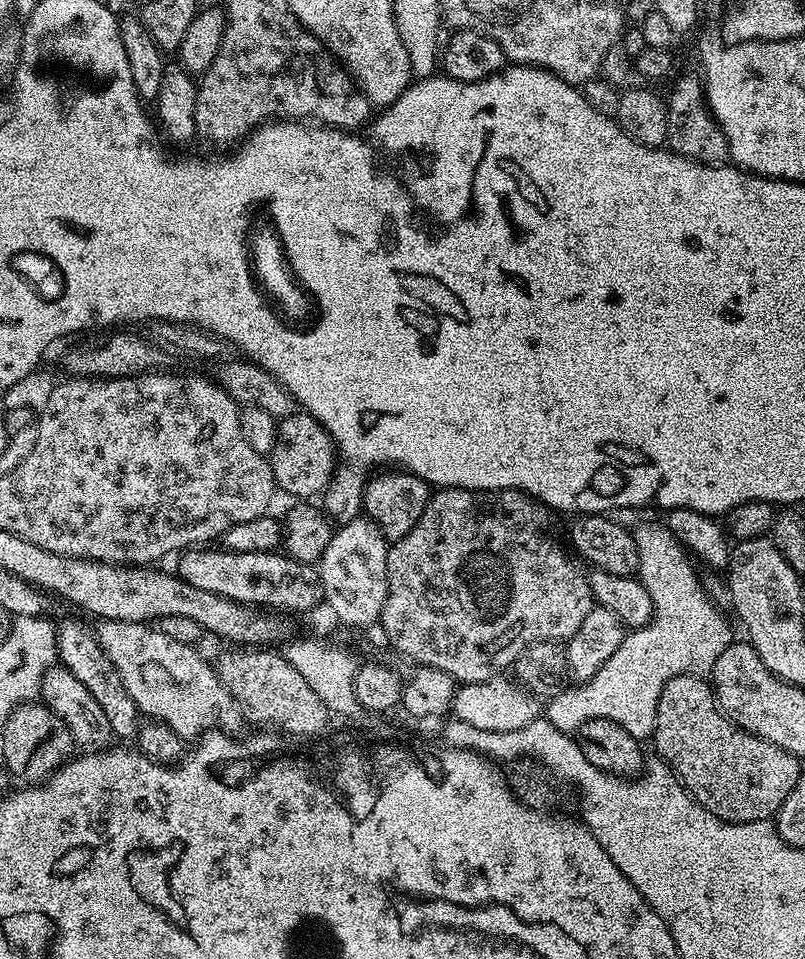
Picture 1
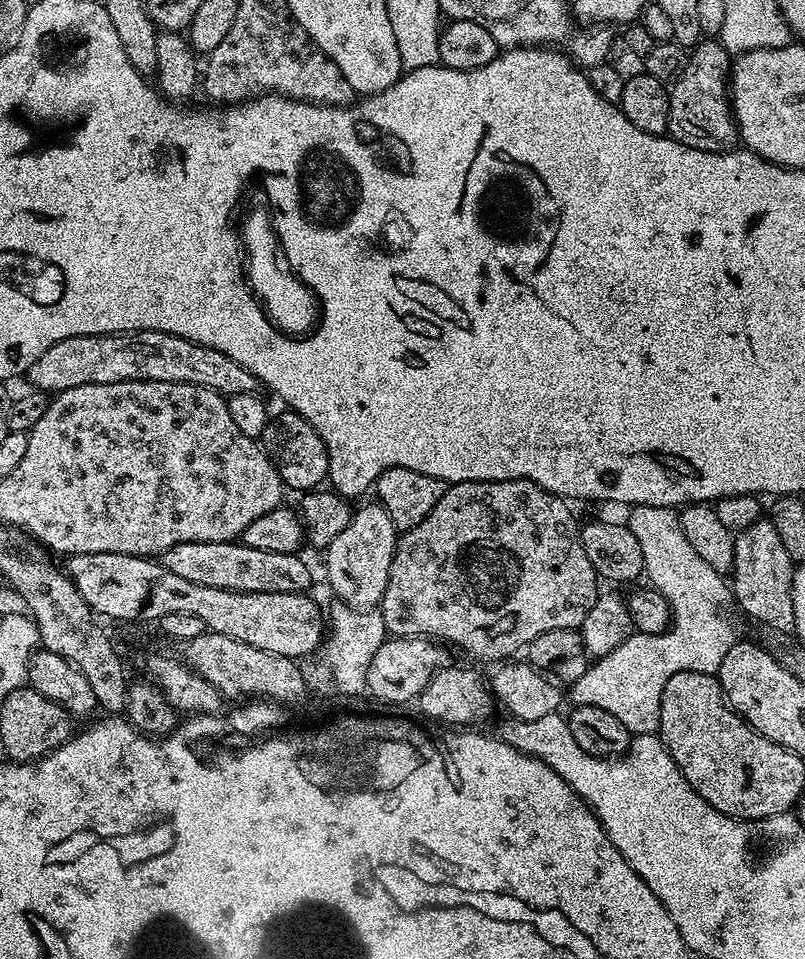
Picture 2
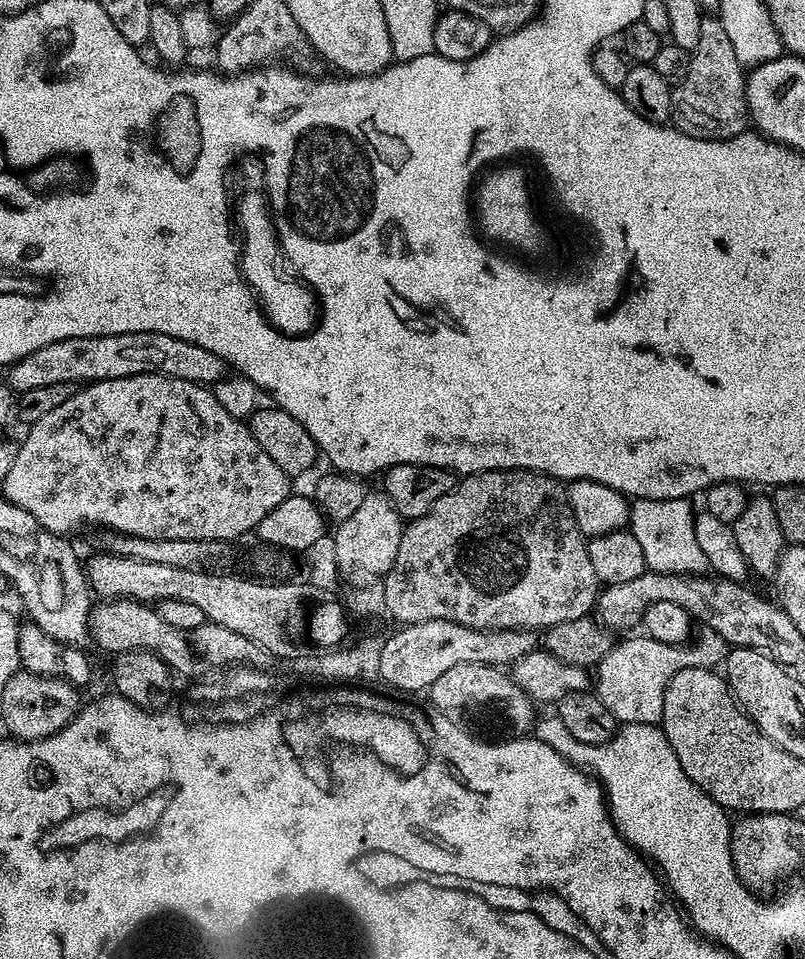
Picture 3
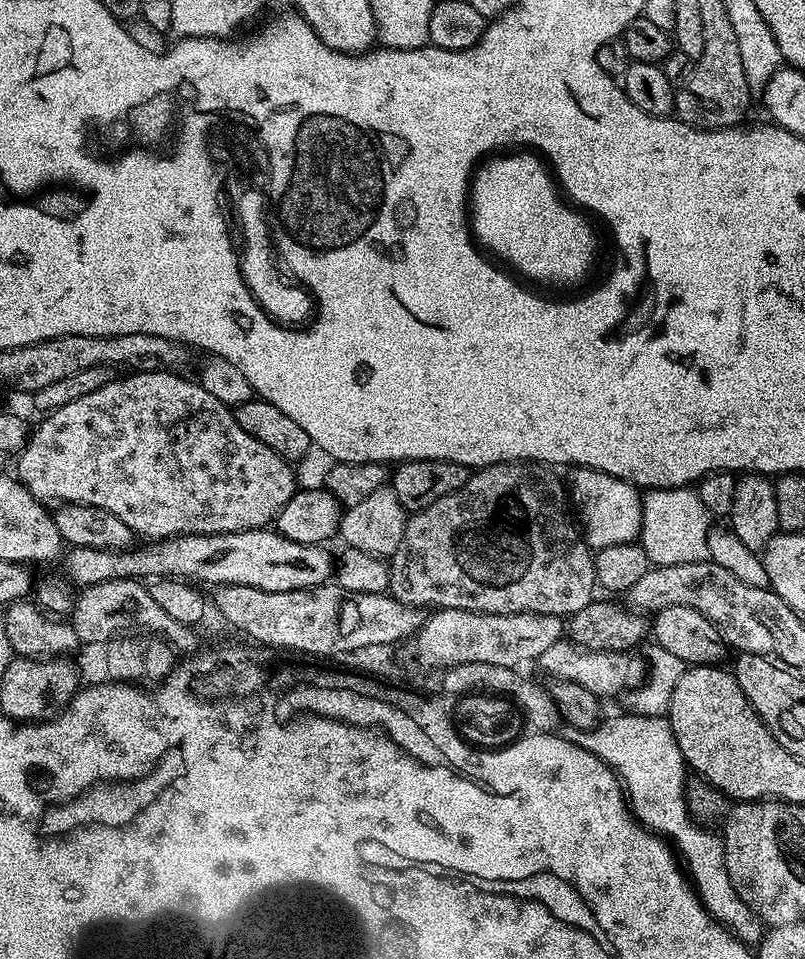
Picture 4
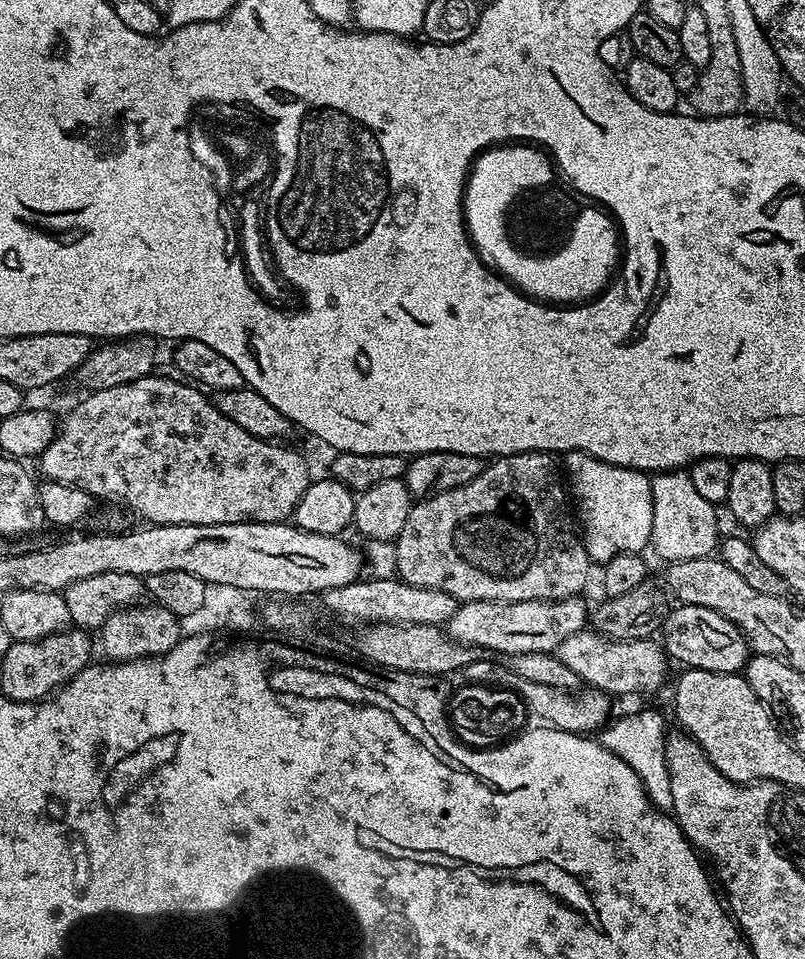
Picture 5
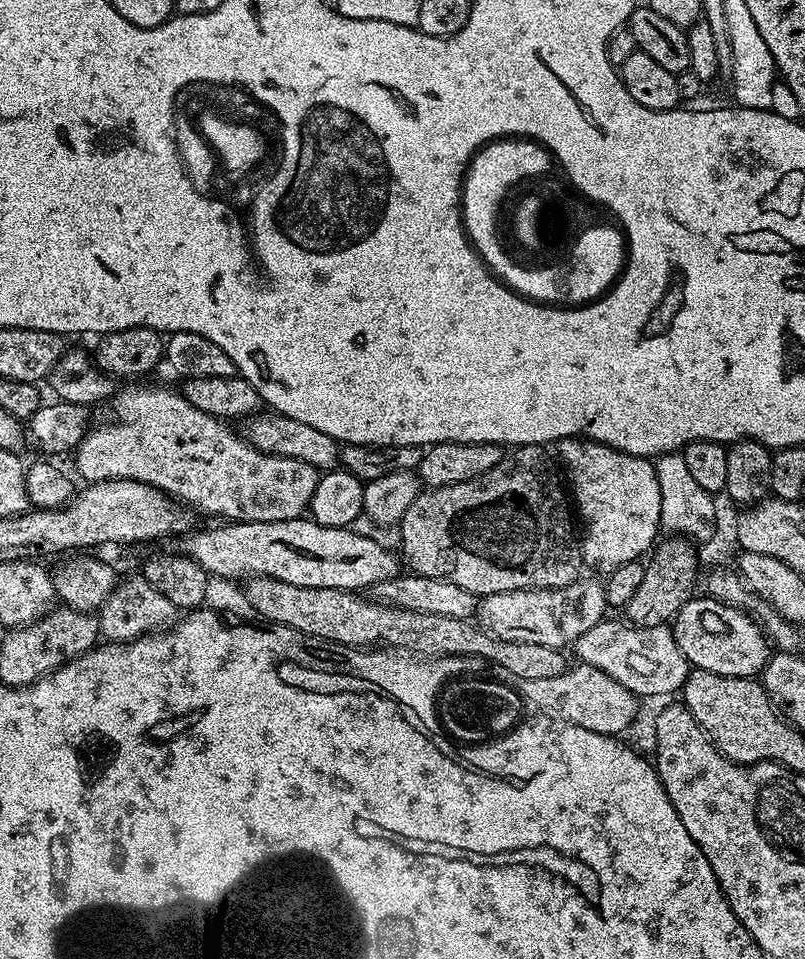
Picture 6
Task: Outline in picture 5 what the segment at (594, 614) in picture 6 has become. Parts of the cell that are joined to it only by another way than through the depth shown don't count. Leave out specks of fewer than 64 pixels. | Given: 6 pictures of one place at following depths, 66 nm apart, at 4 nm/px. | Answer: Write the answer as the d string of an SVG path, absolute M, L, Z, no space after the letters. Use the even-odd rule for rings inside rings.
M571 596L565 600L527 600L501 604L498 600L466 600L457 607L447 622L446 631L452 639L469 648L482 648L485 653L501 652L504 658L531 652L555 653L559 645L570 635L582 631L590 620L589 605L583 604L580 596Z

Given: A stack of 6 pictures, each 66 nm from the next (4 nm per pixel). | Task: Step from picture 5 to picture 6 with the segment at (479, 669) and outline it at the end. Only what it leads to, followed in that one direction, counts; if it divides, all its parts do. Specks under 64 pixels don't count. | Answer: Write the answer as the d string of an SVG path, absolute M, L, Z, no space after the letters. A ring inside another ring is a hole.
M577 663L577 668L569 667L558 678L526 678L519 681L518 692L525 701L529 700L540 712L553 712L553 717L559 718L565 724L582 726L586 730L594 730L603 736L619 737L620 732L624 732L632 724L632 719L636 716L636 703L638 697L625 686L620 685L614 678L608 677L602 670L596 669L592 665Z

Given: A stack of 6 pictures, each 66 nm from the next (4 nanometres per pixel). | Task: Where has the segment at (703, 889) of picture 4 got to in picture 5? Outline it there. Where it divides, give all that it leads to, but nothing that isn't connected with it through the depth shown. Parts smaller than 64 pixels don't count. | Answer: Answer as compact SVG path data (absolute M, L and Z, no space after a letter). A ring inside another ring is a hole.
M652 708L632 712L629 716L618 716L599 729L600 744L606 746L606 750L610 750L618 758L622 758L622 762L626 762L626 766L630 766L634 770L634 774L638 774L649 800L657 808L671 809L670 770L666 766L666 742L670 725L664 721L662 713L655 712Z

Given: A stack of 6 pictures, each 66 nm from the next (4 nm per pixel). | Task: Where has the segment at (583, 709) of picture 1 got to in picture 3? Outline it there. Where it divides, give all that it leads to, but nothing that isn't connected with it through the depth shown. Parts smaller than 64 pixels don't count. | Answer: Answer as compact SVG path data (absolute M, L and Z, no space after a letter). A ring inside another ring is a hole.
M642 498L631 501L627 527L634 538L638 538L651 571L679 576L695 576L709 571L706 554L702 554L698 538L694 538L697 513L692 512L690 505L688 500L678 498ZM703 627L695 635L694 643L681 645L658 642L657 639L650 639L647 635L639 634L636 638L625 637L624 641L613 643L612 649L600 660L594 672L594 691L596 697L614 714L617 723L634 725L660 724L662 708L665 705L666 686L679 670L690 668L716 668L719 667L728 653L728 645L725 640L712 628Z

